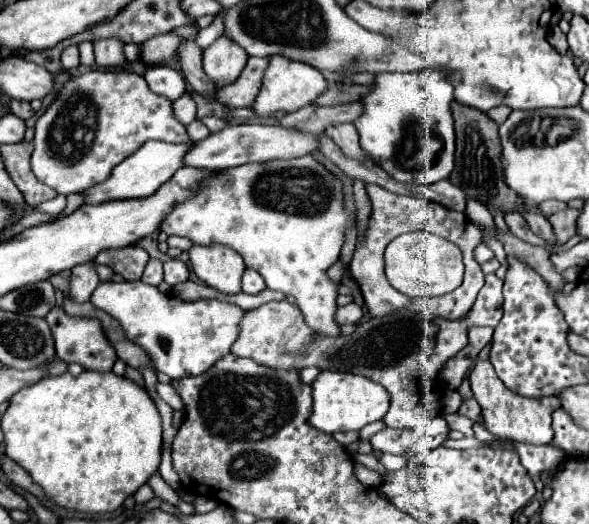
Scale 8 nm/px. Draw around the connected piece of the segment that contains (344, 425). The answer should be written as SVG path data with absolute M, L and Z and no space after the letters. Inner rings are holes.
M320 371L316 381L312 383L314 389L314 411L310 417L310 423L324 431L324 433L336 433L336 431L360 431L364 425L372 421L380 421L388 407L390 397L386 389L362 375L354 373L342 373L342 371Z

